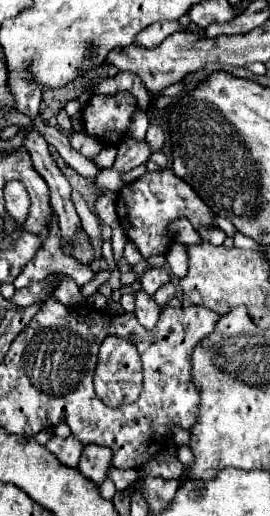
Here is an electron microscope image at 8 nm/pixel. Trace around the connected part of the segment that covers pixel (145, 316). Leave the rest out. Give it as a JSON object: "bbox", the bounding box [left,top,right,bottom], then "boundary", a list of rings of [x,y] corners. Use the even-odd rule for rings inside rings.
{"bbox":[135,290,161,328],"boundary":[[[143,290],[135,292],[135,316],[141,322],[141,326],[153,328],[159,320],[159,312],[161,308],[155,304],[155,300],[147,292]]]}

